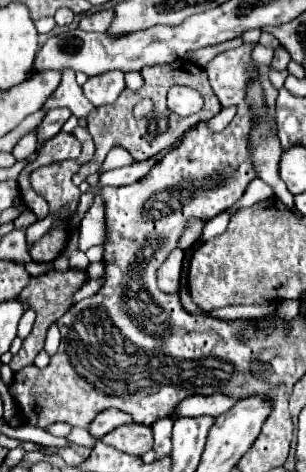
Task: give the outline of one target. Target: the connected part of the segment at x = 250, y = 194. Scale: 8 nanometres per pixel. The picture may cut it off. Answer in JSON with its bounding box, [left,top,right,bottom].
[238,179,274,207]

